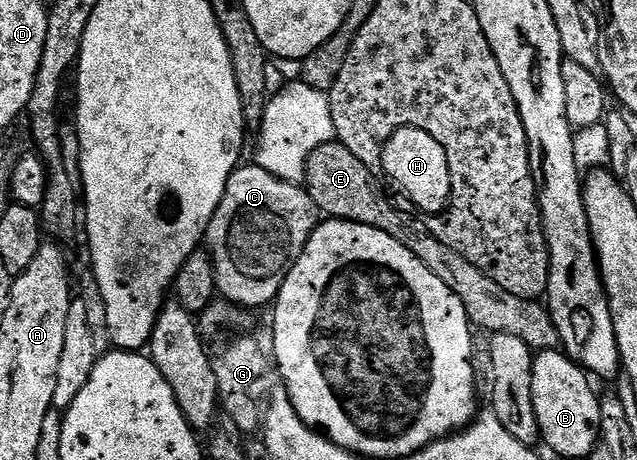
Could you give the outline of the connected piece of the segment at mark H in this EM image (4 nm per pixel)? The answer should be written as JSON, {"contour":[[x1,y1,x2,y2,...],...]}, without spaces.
{"contour":[[399,128,382,149,382,172,395,181,427,217,439,216,450,205,452,179,444,147,420,128]]}

